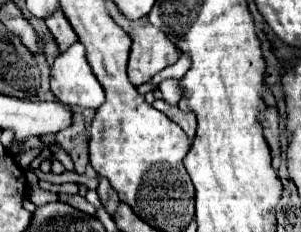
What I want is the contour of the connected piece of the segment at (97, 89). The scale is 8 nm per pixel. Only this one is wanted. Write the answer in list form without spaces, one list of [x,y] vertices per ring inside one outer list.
[[[75,43],[55,59],[51,67],[51,91],[69,107],[99,109],[105,103],[103,87],[91,71],[81,43]]]

